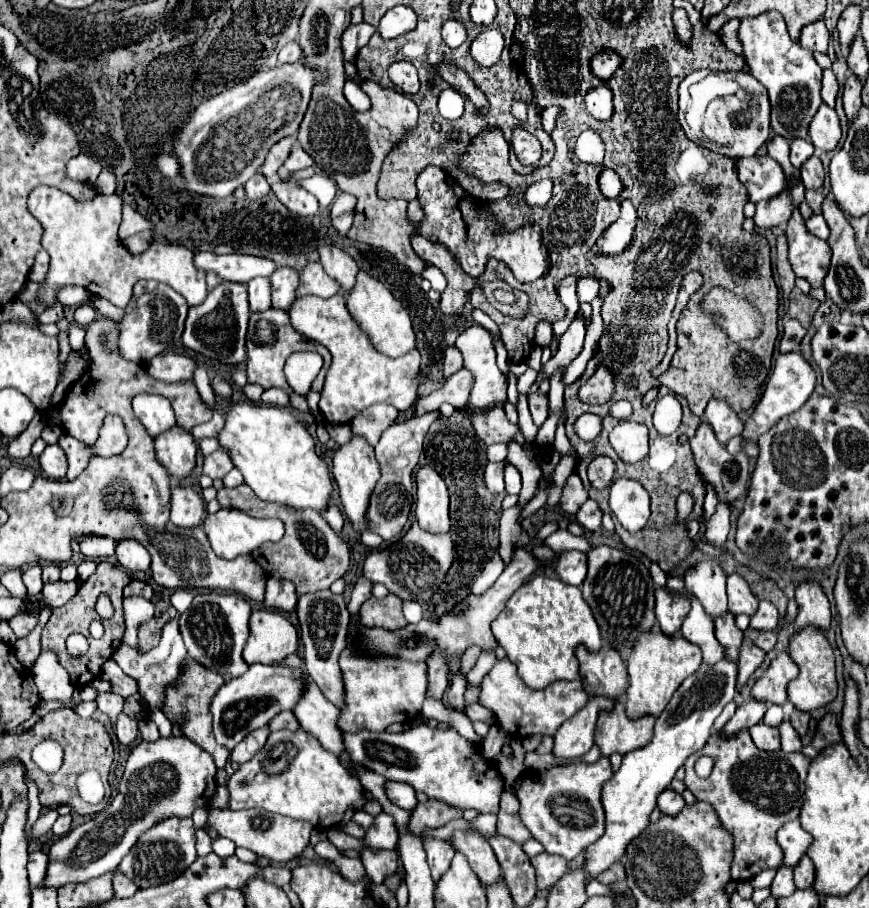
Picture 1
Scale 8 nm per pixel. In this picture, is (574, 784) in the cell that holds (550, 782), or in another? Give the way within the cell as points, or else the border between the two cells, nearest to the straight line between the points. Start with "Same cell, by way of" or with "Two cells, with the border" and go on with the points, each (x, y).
Same cell, by way of (559, 786)

